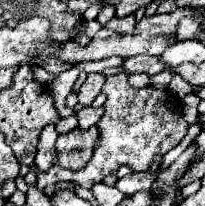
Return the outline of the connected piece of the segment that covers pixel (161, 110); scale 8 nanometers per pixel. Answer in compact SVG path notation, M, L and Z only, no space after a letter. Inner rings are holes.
M120 72L106 78L102 92L108 98L104 102L104 116L96 124L100 140L94 148L92 160L78 172L58 164L53 165L48 172L38 172L36 186L40 190L56 182L74 182L82 188L92 188L94 182L102 182L106 174L114 174L122 164L128 164L132 170L148 170L156 156L164 156L188 132L188 122L184 120L178 100L174 100L174 96L170 96L166 90L158 90L154 86L132 88L126 74Z

